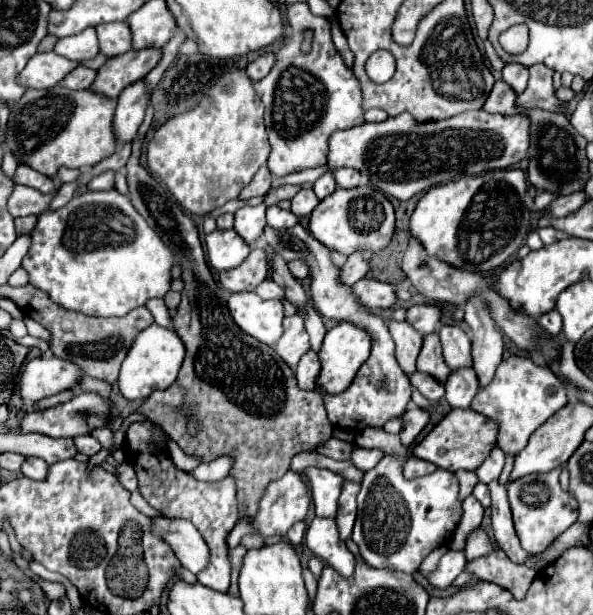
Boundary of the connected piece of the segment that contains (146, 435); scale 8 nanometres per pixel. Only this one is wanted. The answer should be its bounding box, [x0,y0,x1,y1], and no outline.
[123,421,239,593]

